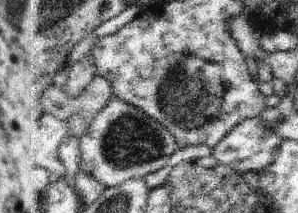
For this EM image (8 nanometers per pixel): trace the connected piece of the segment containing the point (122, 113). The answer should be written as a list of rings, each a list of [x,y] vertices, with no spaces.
[[[114,97],[109,106],[91,121],[88,133],[81,139],[81,148],[81,171],[99,179],[107,188],[113,188],[164,169],[181,145],[178,138],[154,116]]]

